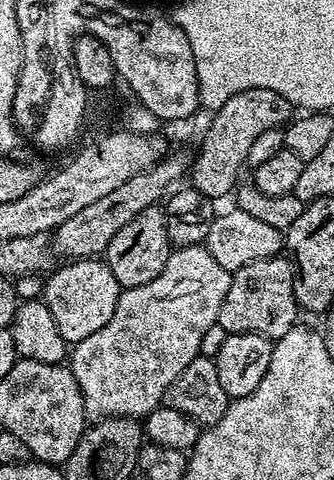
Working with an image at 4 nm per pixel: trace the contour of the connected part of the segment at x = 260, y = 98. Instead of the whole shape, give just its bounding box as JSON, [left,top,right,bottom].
[188,88,292,200]

